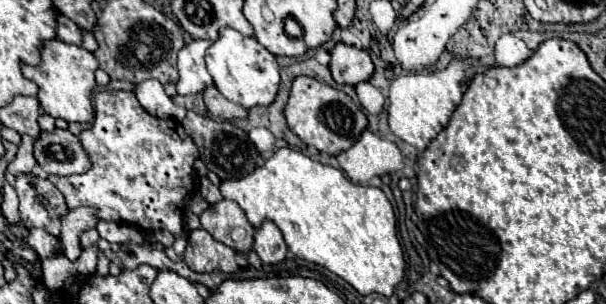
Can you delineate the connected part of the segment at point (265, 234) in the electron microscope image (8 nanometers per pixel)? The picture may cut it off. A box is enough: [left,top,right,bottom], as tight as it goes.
[255,221,287,265]

